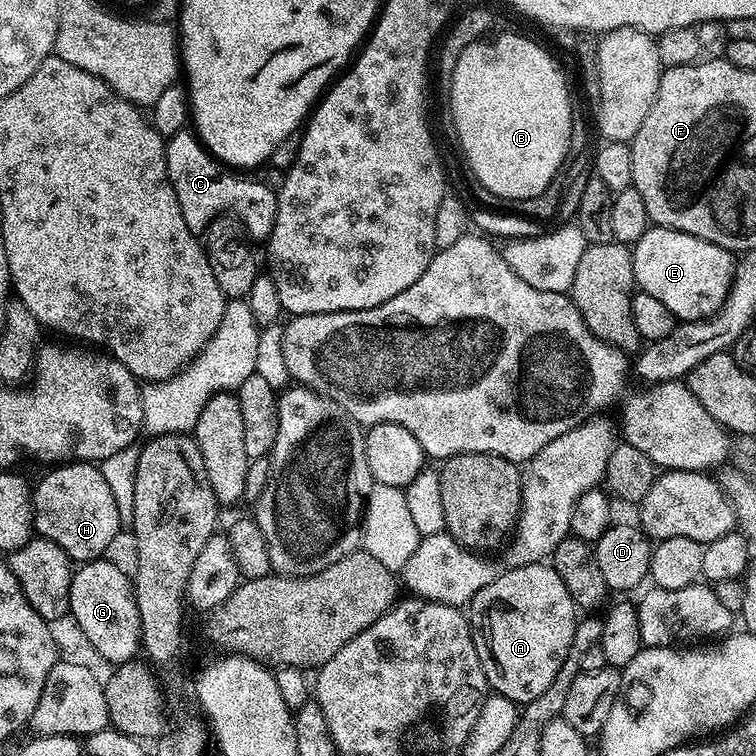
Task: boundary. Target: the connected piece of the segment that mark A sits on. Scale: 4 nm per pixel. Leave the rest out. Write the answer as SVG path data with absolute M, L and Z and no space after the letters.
M548 562L501 571L500 576L490 582L490 586L482 586L482 590L474 594L472 603L467 605L466 615L472 625L474 650L478 650L478 662L482 662L489 689L497 696L505 696L507 700L514 701L517 706L538 698L554 682L555 675L571 648L578 623L578 609L570 598L570 590L566 590L562 578L558 578Z

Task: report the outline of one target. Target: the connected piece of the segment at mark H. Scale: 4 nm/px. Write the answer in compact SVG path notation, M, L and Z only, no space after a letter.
M65 462L45 472L48 473L46 473L37 484L34 484L34 491L32 494L32 522L35 531L39 533L41 537L52 540L58 546L62 546L62 550L66 550L66 554L73 562L87 562L101 559L101 557L107 553L104 551L115 542L116 535L122 531L122 525L120 523L120 515L118 514L118 502L114 502L114 493L110 491L110 486L107 484L104 475L101 474L99 467L92 462Z

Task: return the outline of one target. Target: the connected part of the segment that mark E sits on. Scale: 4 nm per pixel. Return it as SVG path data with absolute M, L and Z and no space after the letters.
M650 226L638 242L631 245L634 262L634 278L637 289L658 298L676 316L677 321L706 320L716 315L724 304L728 291L732 289L732 278L736 275L737 261L733 253L714 242L706 242L702 238L694 238L685 232L673 228Z

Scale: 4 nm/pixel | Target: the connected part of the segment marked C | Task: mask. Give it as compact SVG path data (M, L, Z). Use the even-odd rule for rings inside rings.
M192 130L175 132L167 137L164 153L168 177L174 186L174 194L178 194L178 206L182 206L182 218L186 218L186 226L190 226L192 232L203 233L213 220L227 214L235 216L244 225L245 233L253 241L267 241L276 221L276 192L273 189L251 178L244 177L243 180L239 171L217 160Z

